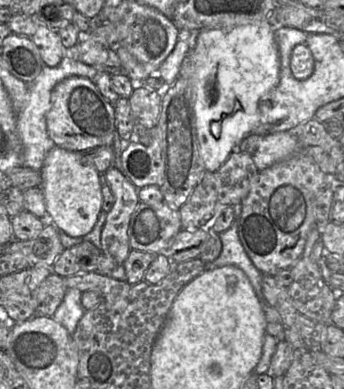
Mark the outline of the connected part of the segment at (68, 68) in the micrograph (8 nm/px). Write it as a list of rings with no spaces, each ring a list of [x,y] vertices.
[[[69,55],[62,58],[55,67],[43,66],[35,80],[28,84],[30,97],[26,106],[17,112],[17,131],[23,146],[23,166],[40,171],[47,153],[56,146],[49,137],[46,125],[46,115],[51,108],[51,95],[54,87],[62,80],[71,76],[81,76],[93,80],[97,75],[95,67],[84,64]]]

